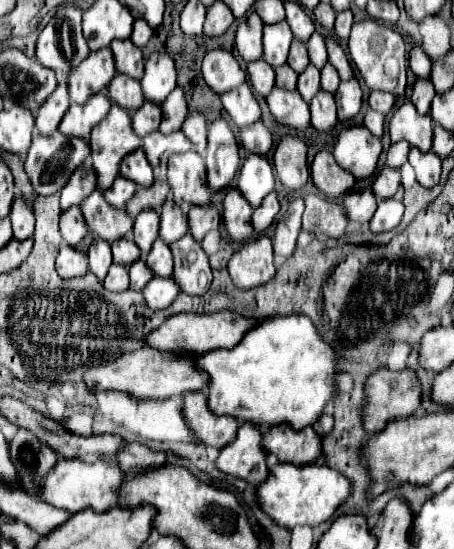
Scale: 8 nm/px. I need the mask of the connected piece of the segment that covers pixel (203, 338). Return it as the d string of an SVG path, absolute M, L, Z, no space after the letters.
M220 310L214 314L176 314L172 318L168 318L158 330L154 330L146 342L158 350L176 350L182 354L196 354L202 356L204 352L212 350L212 348L232 348L236 346L242 338L244 332L248 332L248 328L254 328L260 320L256 318L246 318L240 316L238 312L232 310Z

